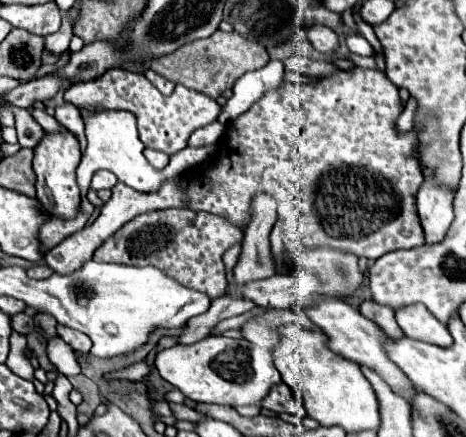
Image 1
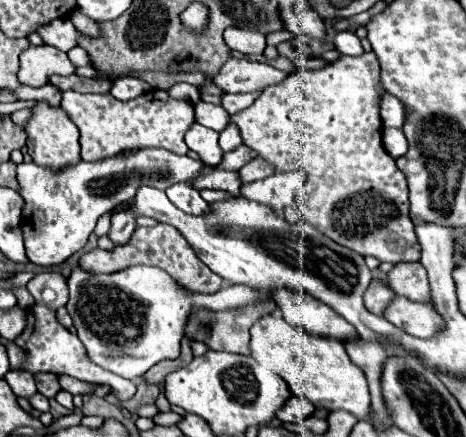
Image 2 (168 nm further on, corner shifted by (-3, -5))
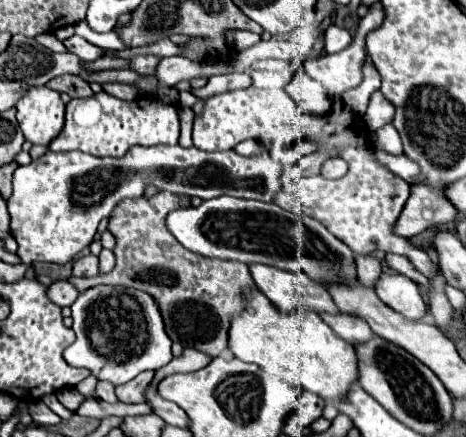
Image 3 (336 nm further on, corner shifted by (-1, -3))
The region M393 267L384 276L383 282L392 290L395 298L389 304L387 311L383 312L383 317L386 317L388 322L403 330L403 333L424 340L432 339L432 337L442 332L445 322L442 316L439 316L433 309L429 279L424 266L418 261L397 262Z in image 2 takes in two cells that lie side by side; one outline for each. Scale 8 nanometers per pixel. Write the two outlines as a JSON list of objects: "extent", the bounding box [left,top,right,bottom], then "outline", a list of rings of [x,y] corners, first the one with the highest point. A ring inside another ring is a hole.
[{"extent":[383,262,433,307],"outline":[[[397,262],[383,278],[393,295],[433,307],[429,279],[421,262]]]},{"extent":[383,296,445,340],"outline":[[[395,296],[387,311],[383,312],[383,317],[403,333],[424,340],[437,336],[445,327],[444,319],[433,307],[400,296]]]}]

